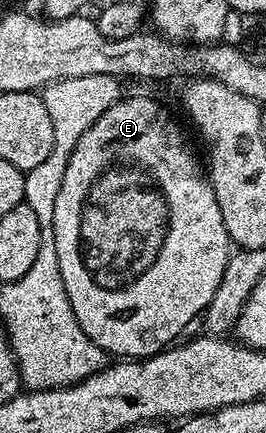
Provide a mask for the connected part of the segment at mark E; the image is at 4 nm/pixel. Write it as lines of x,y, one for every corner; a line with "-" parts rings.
122,96
121,100
116,101
110,109
103,111
103,115
99,115
99,119
95,119
95,123
85,134
77,141
75,151
71,155
71,159
67,163
67,171
63,171
63,183
59,187
59,196
55,198
55,215
53,216
53,228
51,230
51,248
59,259
59,275
63,275
63,287
67,291
67,299
71,303
71,311
75,315
75,319
79,323
79,327
83,327
83,335
87,335
87,339
91,339
91,343
98,345
105,354
113,359
140,359
142,357
153,357
160,353
162,349
168,349
178,340
177,337
193,320
200,318
204,314
205,309
211,303
211,299
215,295
215,291
219,287
219,283
223,279
223,271
227,267
231,256
231,242
227,235
227,227
223,227
223,215
219,215
219,203
215,199
215,191
213,184
209,181
206,170
199,162
193,158
191,150
185,146
185,137
181,134
181,129
175,122
169,118
169,113
157,101
152,101
149,97
129,97

